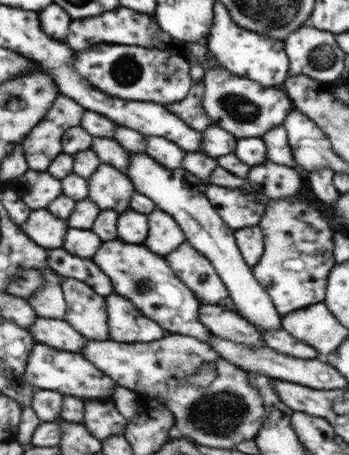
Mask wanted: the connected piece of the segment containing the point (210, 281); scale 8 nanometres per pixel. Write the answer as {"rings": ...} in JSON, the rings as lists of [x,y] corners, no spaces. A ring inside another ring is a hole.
{"rings":[[[190,242],[182,243],[164,257],[178,279],[192,290],[201,304],[217,304],[229,297],[227,287],[211,261],[196,251]]]}

